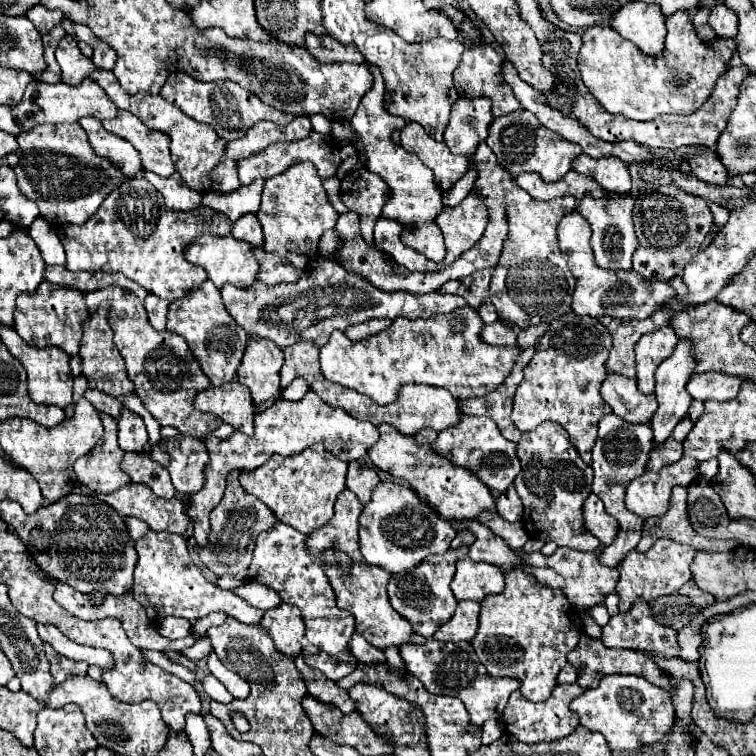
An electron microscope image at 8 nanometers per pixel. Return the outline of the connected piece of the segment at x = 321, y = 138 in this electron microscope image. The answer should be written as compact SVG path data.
M311 131L311 135L307 139L297 139L297 141L291 141L291 143L273 143L271 147L267 147L267 151L257 151L255 155L249 155L241 161L237 161L237 175L239 175L239 183L241 185L249 185L253 183L255 179L269 179L277 173L283 173L287 167L295 165L295 163L301 163L301 161L311 161L319 175L325 179L325 177L331 177L337 173L339 165L341 165L341 159L339 159L339 141L333 139L331 135L319 135L317 131Z

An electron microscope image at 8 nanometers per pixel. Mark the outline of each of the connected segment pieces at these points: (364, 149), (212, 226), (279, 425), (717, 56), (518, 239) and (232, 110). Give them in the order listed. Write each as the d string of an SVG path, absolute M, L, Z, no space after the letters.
M373 65L369 69L375 77L375 83L373 83L371 91L367 91L367 95L363 97L363 103L359 103L359 111L355 113L355 117L349 121L355 131L353 145L359 153L365 155L365 167L369 171L377 173L391 189L391 195L389 195L387 203L383 205L381 217L399 221L403 225L401 241L407 247L421 251L421 255L425 255L427 259L433 259L435 263L439 263L445 257L445 243L443 243L443 233L439 231L439 225L435 223L435 219L437 219L439 211L443 209L443 193L439 191L439 187L435 187L433 171L429 167L425 167L419 157L405 151L399 143L393 143L391 135L393 135L393 131L405 127L405 119L395 117L389 111L385 111L385 107L383 107L383 95L385 95L383 75Z
M131 177L111 191L87 223L63 223L55 233L65 247L65 267L69 271L123 273L149 293L175 301L199 287L199 283L191 281L203 271L185 259L185 249L199 235L229 235L231 227L233 221L227 215L204 205L193 211L169 211L165 209L163 195L145 177Z
M307 391L303 399L299 401L285 401L279 399L275 407L269 407L265 413L255 415L255 435L247 437L243 433L233 433L227 439L209 437L205 439L205 447L209 451L209 465L205 469L205 487L203 491L195 493L191 499L191 507L187 509L187 515L193 519L195 527L195 541L201 547L207 547L209 543L209 513L219 505L225 493L225 477L229 471L253 471L255 467L261 467L271 455L295 455L307 447L313 447L317 443L323 443L323 447L333 453L335 457L343 461L357 461L367 455L367 447L375 443L375 437L379 437L379 429L369 421L359 421L347 415L347 411L341 411L339 407L327 407L313 391Z
M677 11L667 17L665 51L657 57L643 55L609 25L593 25L581 39L583 47L577 63L583 83L609 113L635 121L651 121L665 113L689 115L697 111L711 95L719 75L725 73L727 61L735 49L733 39L719 39L717 49L703 43L687 11Z
M573 197L555 201L531 201L527 205L509 205L509 235L503 245L499 265L491 277L491 303L495 305L501 319L515 323L519 329L529 325L551 323L559 315L571 311L571 299L575 291L575 277L565 265L565 257L559 251L557 227L559 219L567 211L575 209Z
M175 73L171 75L171 79L167 79L167 83L161 89L161 97L167 99L169 103L173 103L175 107L179 107L183 113L187 113L189 117L193 117L195 121L201 123L209 123L219 137L233 141L245 135L245 131L249 127L253 127L257 121L273 121L277 125L289 123L291 119L295 119L293 115L281 113L275 107L267 107L263 101L259 101L253 93L245 91L243 87L239 87L233 81L213 81L213 83L201 83L189 75L183 73Z

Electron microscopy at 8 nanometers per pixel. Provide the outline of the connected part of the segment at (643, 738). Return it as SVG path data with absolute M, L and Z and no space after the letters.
M637 675L603 677L595 689L587 689L583 695L573 699L571 709L579 715L581 725L603 733L611 751L631 751L641 745L657 743L675 723L675 709L667 691Z

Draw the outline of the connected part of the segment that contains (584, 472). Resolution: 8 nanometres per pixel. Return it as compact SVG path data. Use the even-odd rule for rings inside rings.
M541 423L533 431L525 431L517 443L517 457L521 461L521 473L515 479L517 495L523 501L523 525L535 539L555 541L559 547L575 551L595 551L601 543L583 529L581 507L591 493L593 471L569 441L567 431L557 423Z

